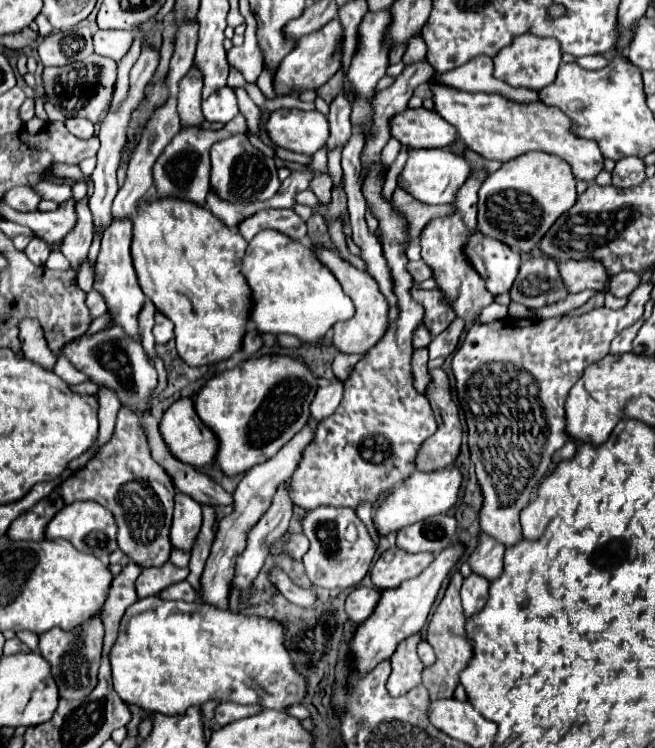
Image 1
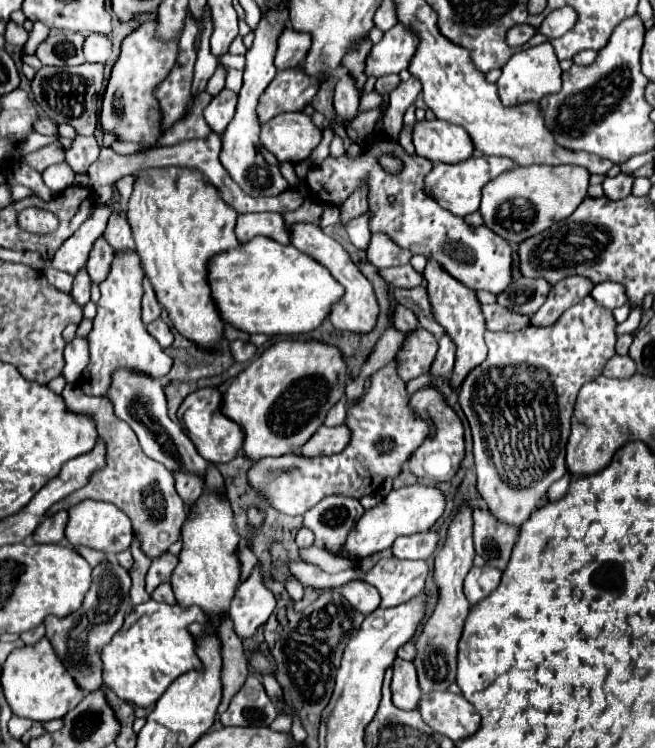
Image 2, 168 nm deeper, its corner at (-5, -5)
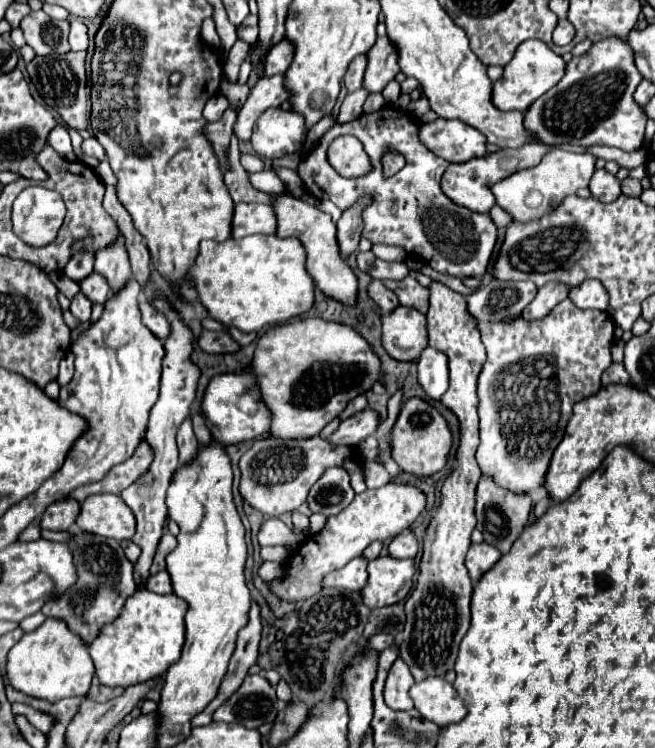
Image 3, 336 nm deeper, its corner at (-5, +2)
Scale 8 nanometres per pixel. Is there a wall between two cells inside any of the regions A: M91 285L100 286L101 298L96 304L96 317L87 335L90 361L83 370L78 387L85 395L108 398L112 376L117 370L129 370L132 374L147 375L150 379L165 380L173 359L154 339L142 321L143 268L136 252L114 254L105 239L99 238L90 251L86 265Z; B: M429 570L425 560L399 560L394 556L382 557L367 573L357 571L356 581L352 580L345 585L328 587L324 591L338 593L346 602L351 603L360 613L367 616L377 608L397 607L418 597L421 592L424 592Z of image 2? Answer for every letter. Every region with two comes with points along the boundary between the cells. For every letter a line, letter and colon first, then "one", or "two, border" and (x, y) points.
A: two, border (114, 254), (109, 271), (100, 285)
B: two, border (357, 580), (364, 580), (376, 590), (380, 597), (379, 607)

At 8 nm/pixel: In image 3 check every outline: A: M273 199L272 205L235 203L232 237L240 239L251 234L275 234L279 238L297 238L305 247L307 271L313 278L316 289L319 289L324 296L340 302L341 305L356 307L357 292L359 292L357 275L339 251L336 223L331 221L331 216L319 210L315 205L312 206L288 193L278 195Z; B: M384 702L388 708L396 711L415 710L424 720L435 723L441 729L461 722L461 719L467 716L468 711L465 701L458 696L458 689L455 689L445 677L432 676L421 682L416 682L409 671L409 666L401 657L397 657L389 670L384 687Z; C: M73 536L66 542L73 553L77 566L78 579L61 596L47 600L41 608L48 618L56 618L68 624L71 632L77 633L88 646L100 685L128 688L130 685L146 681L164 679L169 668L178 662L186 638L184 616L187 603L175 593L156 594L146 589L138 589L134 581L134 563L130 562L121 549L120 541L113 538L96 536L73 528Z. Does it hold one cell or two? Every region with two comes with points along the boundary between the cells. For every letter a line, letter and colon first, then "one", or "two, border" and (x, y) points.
A: two, border (272, 205), (275, 217), (275, 233)
B: two, border (416, 683), (408, 690), (408, 695), (412, 699), (414, 709)
C: two, border (137, 588), (124, 602), (118, 616), (100, 630), (89, 646)

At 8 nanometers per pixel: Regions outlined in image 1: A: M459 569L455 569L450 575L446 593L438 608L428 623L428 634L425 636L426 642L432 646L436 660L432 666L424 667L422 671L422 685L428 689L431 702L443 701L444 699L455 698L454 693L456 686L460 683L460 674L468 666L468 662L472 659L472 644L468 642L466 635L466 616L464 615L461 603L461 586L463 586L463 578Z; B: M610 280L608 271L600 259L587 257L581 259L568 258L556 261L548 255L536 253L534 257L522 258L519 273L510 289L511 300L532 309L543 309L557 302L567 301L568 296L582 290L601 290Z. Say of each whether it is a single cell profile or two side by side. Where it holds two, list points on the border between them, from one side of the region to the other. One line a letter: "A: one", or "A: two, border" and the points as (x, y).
A: one
B: two, border (557, 261), (559, 274), (565, 286), (571, 292)

